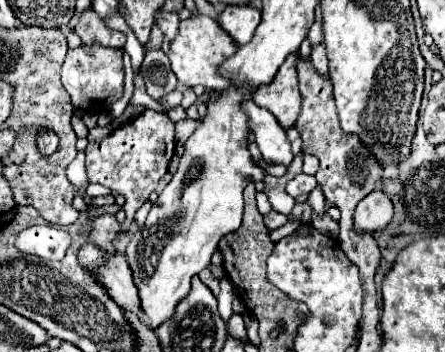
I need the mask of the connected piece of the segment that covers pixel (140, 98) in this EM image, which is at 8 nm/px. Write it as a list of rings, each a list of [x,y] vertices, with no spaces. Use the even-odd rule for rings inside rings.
[[[140,73],[134,75],[134,95],[132,95],[132,105],[146,105],[150,109],[156,109],[156,111],[162,111],[162,107],[146,93],[144,89],[144,79]]]

